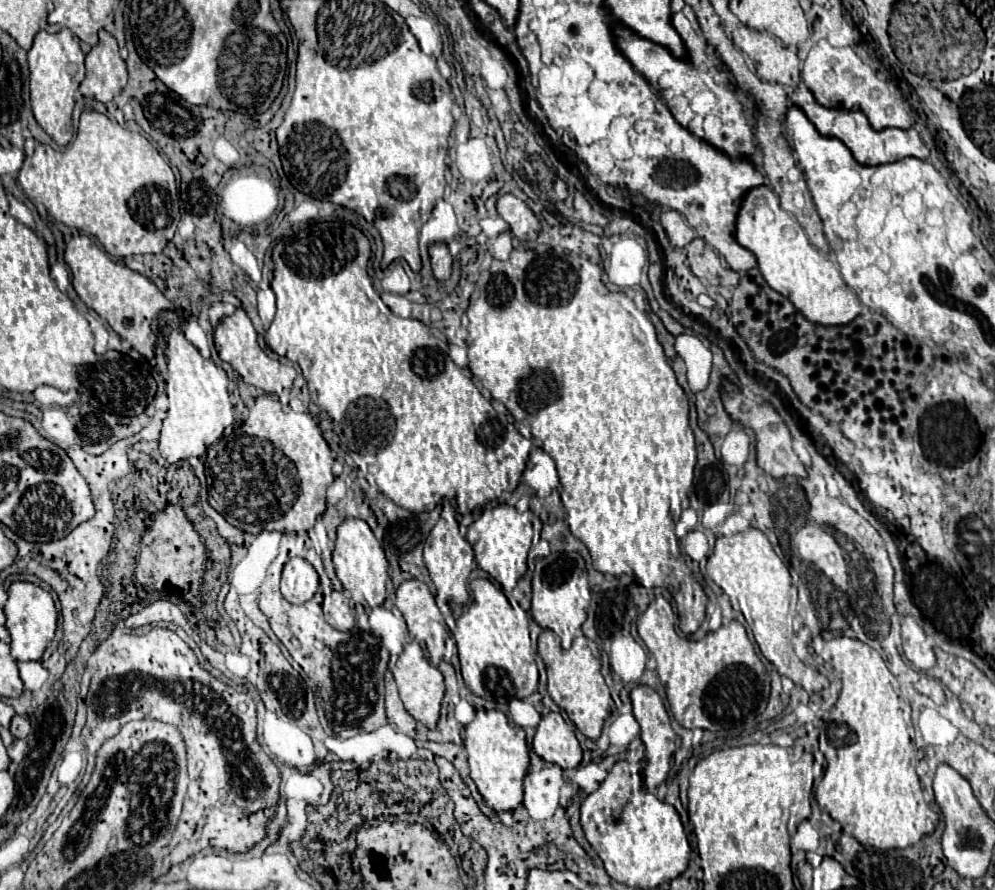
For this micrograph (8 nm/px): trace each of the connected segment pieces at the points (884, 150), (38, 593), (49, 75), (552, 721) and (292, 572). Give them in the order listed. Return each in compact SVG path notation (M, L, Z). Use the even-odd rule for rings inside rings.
M798 87L790 95L790 101L794 101L806 113L806 117L814 123L814 127L818 129L818 133L836 131L836 139L840 139L852 151L854 159L858 163L862 163L862 165L892 163L892 161L898 161L902 157L918 157L918 159L926 159L928 157L928 147L924 145L924 141L920 139L920 135L918 135L916 129L904 131L904 129L888 127L888 129L876 131L876 129L870 127L866 115L860 109L846 111L846 109L828 109L828 107L822 107L820 103L814 101L814 95L806 87Z
M14 581L8 589L8 601L4 605L6 613L6 627L12 637L12 657L16 661L38 661L46 649L46 645L52 641L58 621L58 611L54 607L52 595L42 589L40 585L28 583L28 581Z
M62 29L54 35L40 31L34 37L34 45L28 51L30 67L30 101L38 125L60 145L68 145L74 137L72 111L74 111L74 93L84 79L84 53L78 45L78 39L70 29Z
M548 713L536 727L532 749L548 763L556 763L562 769L578 767L582 761L582 749L570 723L560 713Z
M294 557L284 565L280 585L284 599L288 599L294 605L300 605L310 601L316 589L318 589L318 573L306 559Z

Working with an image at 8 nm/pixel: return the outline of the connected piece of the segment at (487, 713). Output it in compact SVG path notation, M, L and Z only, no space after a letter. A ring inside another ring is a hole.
M478 709L474 721L466 725L464 731L470 777L474 779L480 795L486 799L486 805L496 813L514 811L518 805L522 805L522 781L530 767L530 751L524 733L512 725L502 711L496 709Z

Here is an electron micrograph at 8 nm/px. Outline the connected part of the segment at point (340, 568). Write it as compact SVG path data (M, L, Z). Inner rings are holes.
M346 519L338 527L338 539L334 547L334 569L338 579L342 581L347 592L351 592L351 599L364 607L380 607L386 599L386 581L388 581L388 559L380 541L374 537L372 529L362 519Z

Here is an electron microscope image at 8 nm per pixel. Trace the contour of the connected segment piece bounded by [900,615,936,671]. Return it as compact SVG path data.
M902 617L902 641L904 641L904 655L908 657L908 661L912 665L916 665L918 669L926 671L936 663L934 651L930 647L924 645L926 635L922 631L922 627L910 617Z

